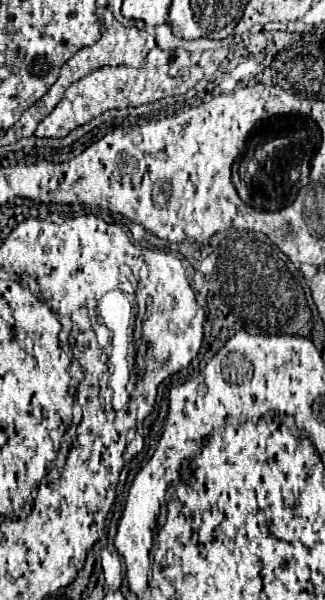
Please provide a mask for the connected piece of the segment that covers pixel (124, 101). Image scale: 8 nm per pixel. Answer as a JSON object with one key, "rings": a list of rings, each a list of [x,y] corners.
{"rings":[[[155,47],[149,51],[145,63],[139,69],[125,67],[125,65],[101,67],[101,69],[89,73],[87,77],[79,79],[77,83],[73,83],[65,91],[59,105],[39,123],[35,137],[63,139],[73,129],[89,123],[91,119],[99,117],[101,113],[105,113],[109,109],[139,107],[139,105],[153,103],[163,97],[169,97],[169,95],[181,95],[181,93],[193,89],[201,81],[201,77],[203,77],[203,71],[199,69],[199,65],[193,65],[189,61],[189,51],[175,49],[175,51],[165,53],[159,47]]]}

